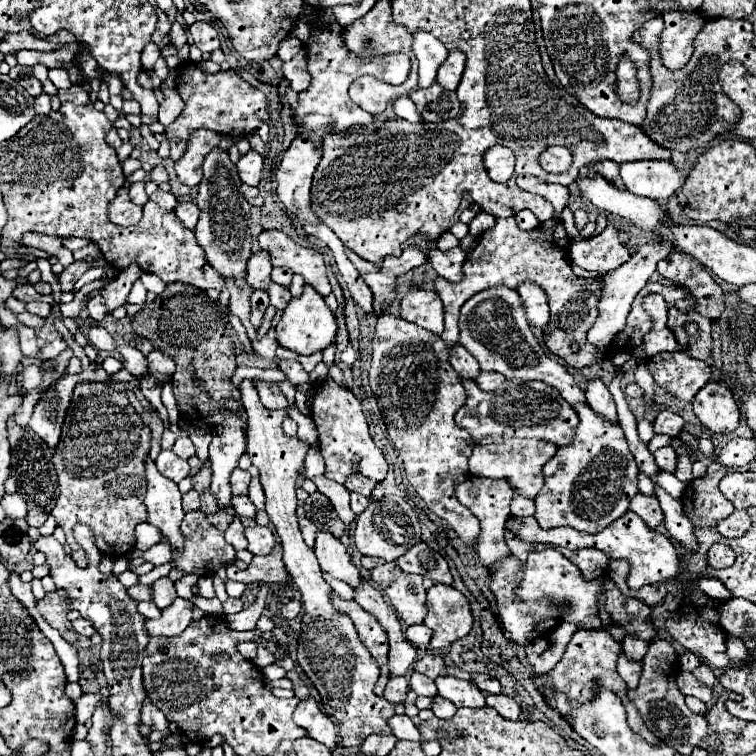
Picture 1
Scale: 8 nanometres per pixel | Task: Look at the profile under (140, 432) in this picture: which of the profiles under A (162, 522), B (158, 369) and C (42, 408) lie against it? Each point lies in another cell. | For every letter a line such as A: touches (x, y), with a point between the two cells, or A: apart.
A: touches (146, 489)
B: apart
C: touches (70, 405)

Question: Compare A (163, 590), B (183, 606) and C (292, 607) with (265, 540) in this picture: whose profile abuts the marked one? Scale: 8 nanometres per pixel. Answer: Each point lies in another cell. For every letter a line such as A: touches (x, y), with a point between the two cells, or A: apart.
A: apart
B: apart
C: apart

